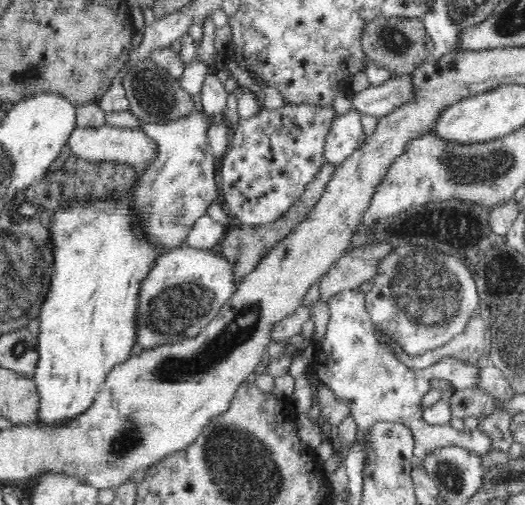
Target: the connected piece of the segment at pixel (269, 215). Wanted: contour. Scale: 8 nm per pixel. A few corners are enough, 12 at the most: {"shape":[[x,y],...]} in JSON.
{"shape":[[287,103],[232,128],[217,187],[270,225],[327,163],[333,107]]}

